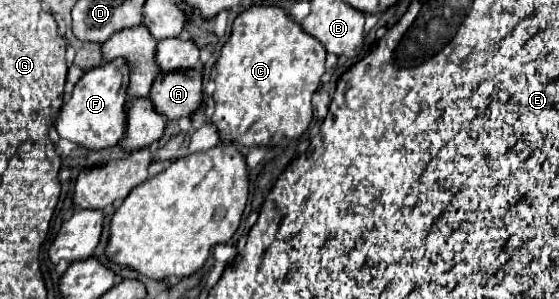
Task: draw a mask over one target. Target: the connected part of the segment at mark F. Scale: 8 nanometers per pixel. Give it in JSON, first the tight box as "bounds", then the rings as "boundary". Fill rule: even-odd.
{"bounds":[55,57,129,149],"boundary":[[[119,57],[97,65],[83,73],[81,81],[75,83],[71,99],[61,107],[55,129],[59,137],[79,143],[87,149],[105,149],[117,145],[125,133],[125,101],[129,85],[129,61]]]}

